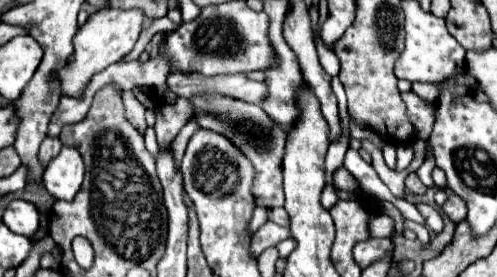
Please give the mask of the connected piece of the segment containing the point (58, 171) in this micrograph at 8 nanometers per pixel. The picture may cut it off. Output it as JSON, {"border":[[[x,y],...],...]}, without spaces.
{"border":[[[65,146],[57,158],[43,172],[43,184],[47,192],[57,200],[73,200],[81,188],[85,174],[83,158],[75,148]]]}

